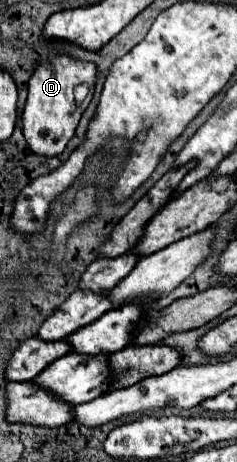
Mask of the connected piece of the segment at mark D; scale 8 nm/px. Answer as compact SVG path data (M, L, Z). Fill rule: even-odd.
M57 55L43 63L39 63L29 79L29 97L27 105L23 109L23 133L29 143L29 149L37 155L55 157L59 155L67 141L73 137L77 123L81 119L81 113L87 109L91 101L91 93L83 103L77 103L73 97L75 85L87 81L89 87L95 87L97 79L97 65L89 61L79 61L69 55Z

